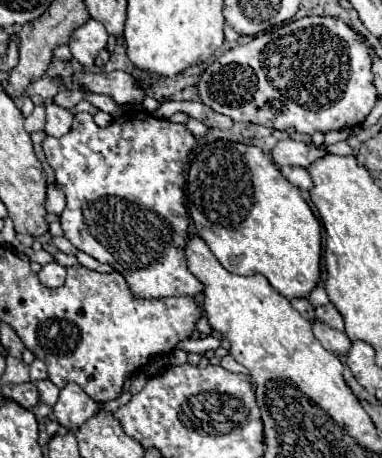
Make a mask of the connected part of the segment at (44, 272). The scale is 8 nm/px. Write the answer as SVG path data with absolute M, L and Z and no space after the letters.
M52 261L38 271L38 277L46 287L60 287L60 285L64 285L66 269L62 265L58 265L56 261Z

